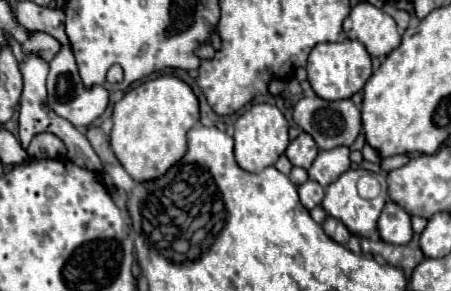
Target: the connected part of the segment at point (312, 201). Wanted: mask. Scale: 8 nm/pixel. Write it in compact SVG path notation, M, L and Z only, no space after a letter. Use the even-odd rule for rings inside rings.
M307 181L303 185L299 185L299 197L305 209L313 209L317 205L321 205L323 201L323 187L315 181Z

